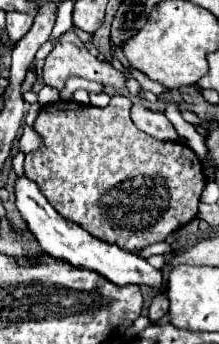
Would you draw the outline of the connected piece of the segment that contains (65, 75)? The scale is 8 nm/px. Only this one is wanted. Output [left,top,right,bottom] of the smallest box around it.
[43,30,127,90]

